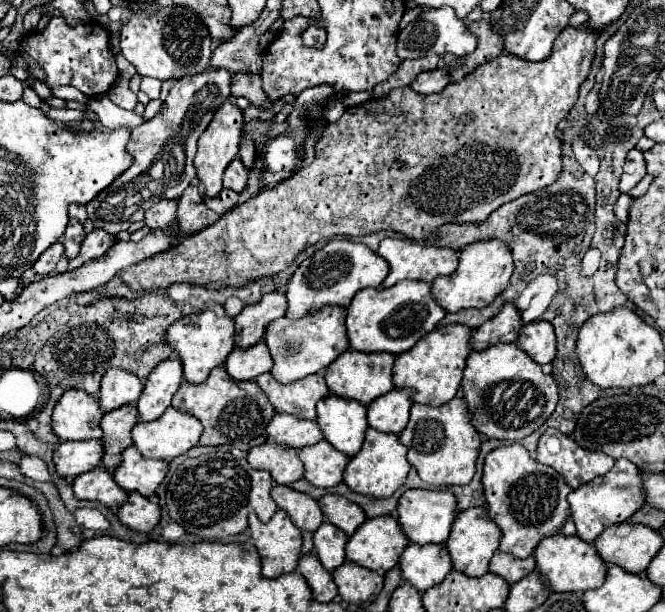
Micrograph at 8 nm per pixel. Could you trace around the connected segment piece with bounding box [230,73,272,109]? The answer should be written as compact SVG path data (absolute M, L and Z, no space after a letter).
M234 73L232 85L230 85L232 97L246 97L252 105L262 105L264 109L270 109L272 105L266 105L266 97L262 97L262 85L260 77L254 73Z

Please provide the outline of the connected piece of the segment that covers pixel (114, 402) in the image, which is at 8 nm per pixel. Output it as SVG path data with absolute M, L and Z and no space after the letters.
M108 369L102 377L102 387L100 387L100 405L102 411L112 411L128 403L136 403L142 395L142 381L124 369Z

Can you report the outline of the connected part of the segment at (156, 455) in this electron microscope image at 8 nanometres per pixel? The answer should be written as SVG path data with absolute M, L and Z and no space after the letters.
M168 407L160 419L150 423L138 423L132 429L134 445L144 457L172 461L198 445L202 435L202 423L174 407Z

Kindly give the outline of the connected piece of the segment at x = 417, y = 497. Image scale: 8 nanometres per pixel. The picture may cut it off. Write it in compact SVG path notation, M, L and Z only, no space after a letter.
M410 489L398 503L398 523L412 543L444 543L456 517L456 497L450 491Z

